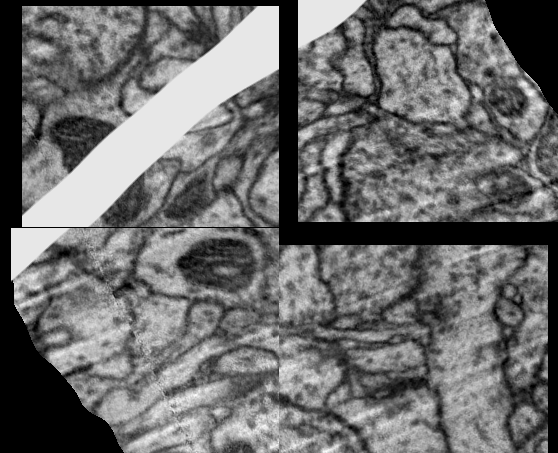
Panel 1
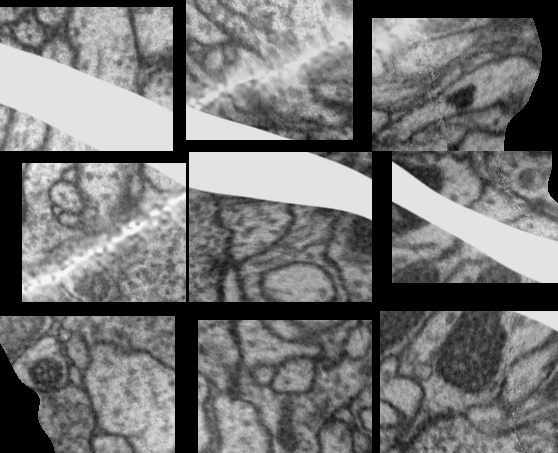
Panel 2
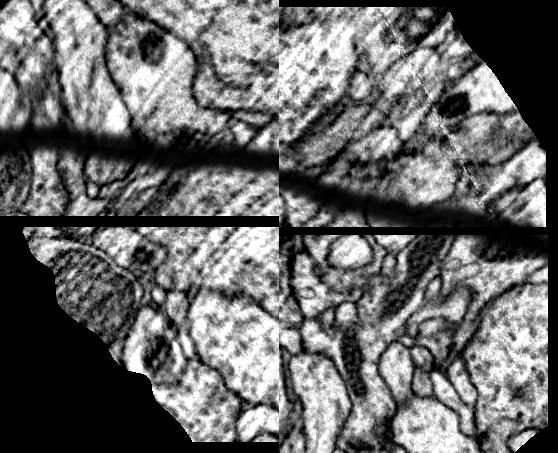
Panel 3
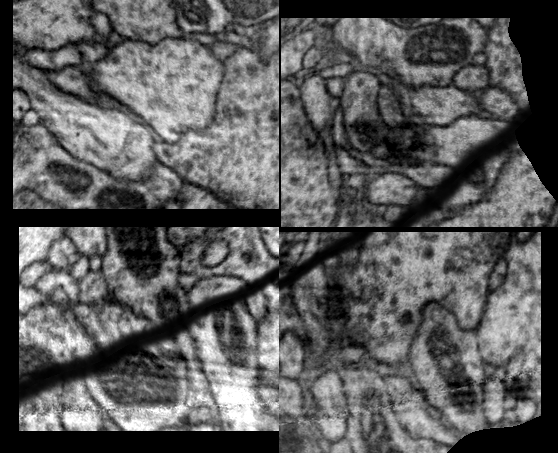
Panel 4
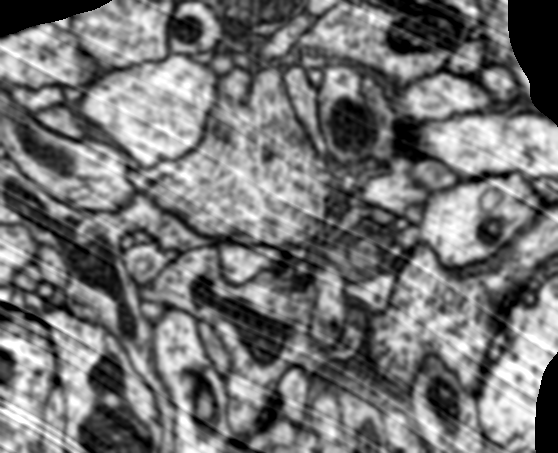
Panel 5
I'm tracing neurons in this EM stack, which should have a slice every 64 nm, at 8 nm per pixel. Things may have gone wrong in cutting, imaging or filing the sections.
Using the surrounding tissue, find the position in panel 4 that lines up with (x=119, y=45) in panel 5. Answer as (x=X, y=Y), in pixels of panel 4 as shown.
(x=138, y=19)

